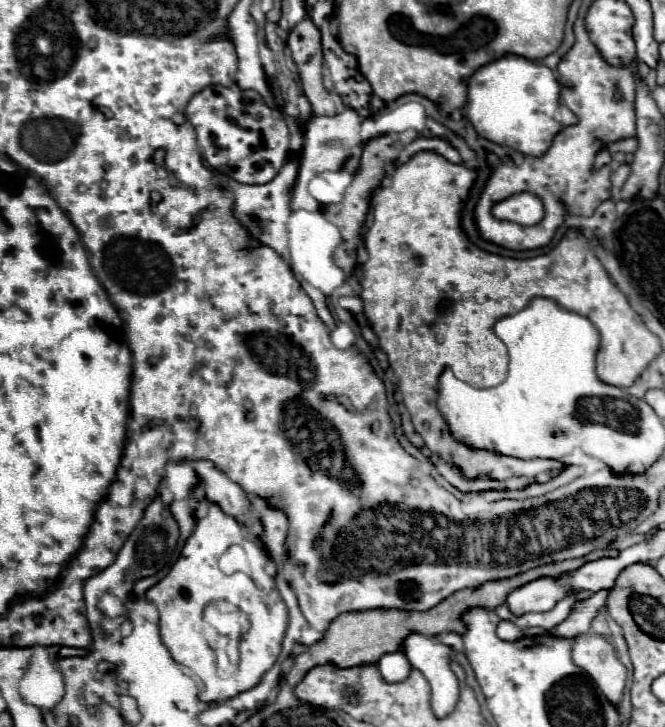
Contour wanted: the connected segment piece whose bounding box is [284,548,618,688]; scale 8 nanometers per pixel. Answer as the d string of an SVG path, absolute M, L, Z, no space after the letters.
M604 548L604 550L594 550L582 558L572 558L572 560L564 560L564 562L552 562L552 564L544 564L544 566L536 566L528 572L516 574L512 578L504 578L504 580L492 580L492 582L484 582L478 588L468 588L468 590L460 590L452 596L448 596L444 602L440 602L438 606L434 606L432 610L426 612L406 612L406 610L396 610L396 608L376 608L376 610L364 610L364 612L348 612L348 614L340 614L332 626L326 630L324 638L320 642L316 642L314 646L310 646L304 654L300 654L294 660L292 670L288 672L288 676L284 678L284 682L288 686L296 686L310 668L314 668L316 664L324 664L324 662L336 662L336 666L358 666L364 662L372 662L376 664L380 660L380 656L388 654L388 652L396 652L400 650L400 642L410 634L410 632L418 632L424 636L436 636L440 632L452 632L452 626L460 624L460 616L462 612L466 612L468 608L474 606L484 606L484 608L498 608L500 604L506 602L506 596L532 582L532 578L540 578L540 576L562 576L568 574L572 570L578 570L584 562L602 558L602 556L616 556L618 550L614 548Z

